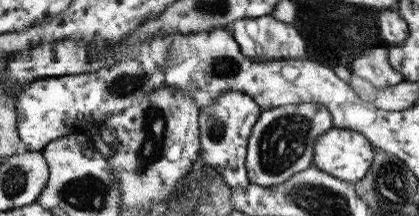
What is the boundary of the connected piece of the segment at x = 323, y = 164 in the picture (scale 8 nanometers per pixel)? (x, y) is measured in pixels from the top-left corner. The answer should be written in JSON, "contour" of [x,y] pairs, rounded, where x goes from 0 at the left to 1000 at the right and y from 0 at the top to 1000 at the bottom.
{"contour":[[[780,602],[759,639],[747,694],[752,773],[823,843],[847,852],[890,778],[890,676],[854,606]]]}

